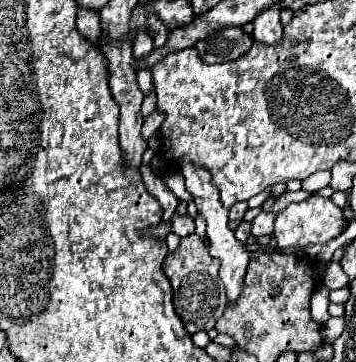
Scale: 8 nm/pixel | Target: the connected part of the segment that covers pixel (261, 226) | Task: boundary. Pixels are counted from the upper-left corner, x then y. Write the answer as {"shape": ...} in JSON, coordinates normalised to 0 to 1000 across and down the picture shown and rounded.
{"shape":[[[733,586],[705,613],[705,652],[728,657],[739,646],[761,646],[767,641],[767,613],[772,613],[772,591],[767,586]]]}

